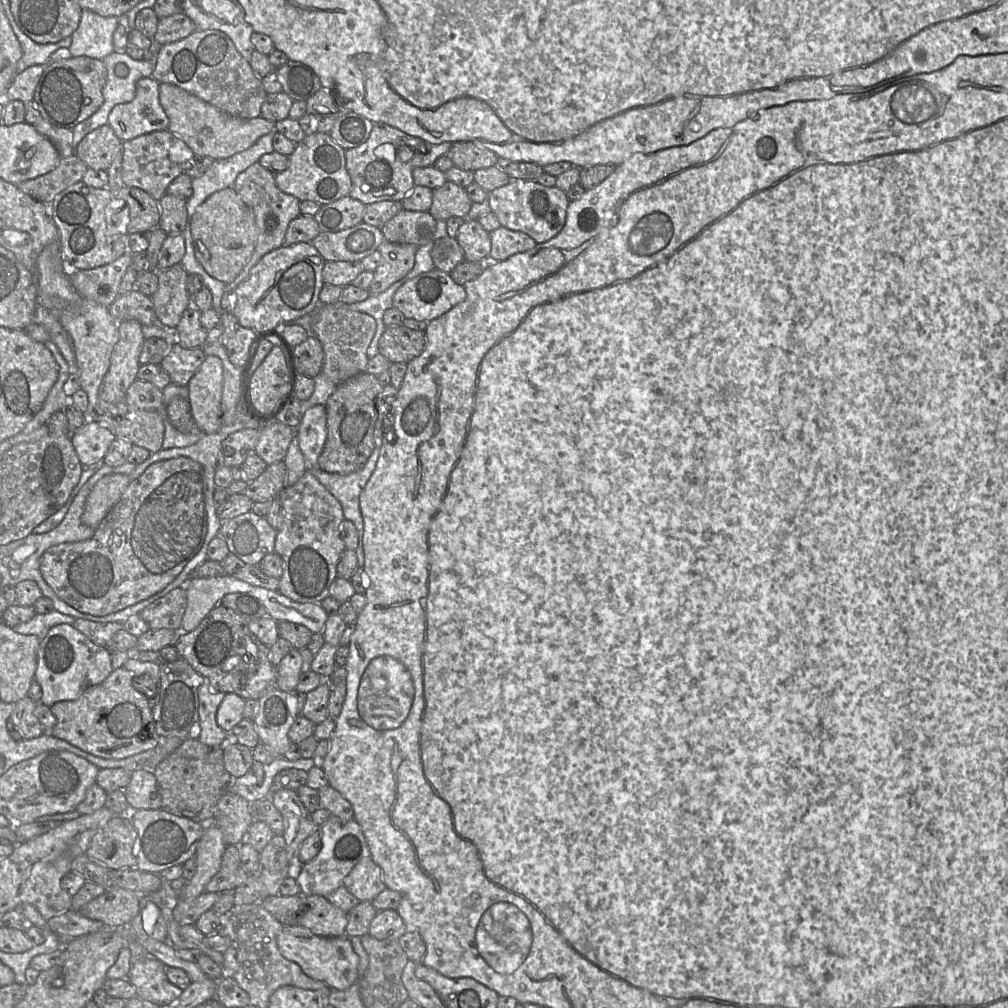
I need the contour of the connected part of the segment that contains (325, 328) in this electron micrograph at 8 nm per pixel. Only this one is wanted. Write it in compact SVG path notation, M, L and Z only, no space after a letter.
M340 301L333 304L319 304L311 313L311 333L321 343L324 352L324 373L335 385L366 372L368 364L367 350L376 332L375 319L359 311L350 310L348 304Z

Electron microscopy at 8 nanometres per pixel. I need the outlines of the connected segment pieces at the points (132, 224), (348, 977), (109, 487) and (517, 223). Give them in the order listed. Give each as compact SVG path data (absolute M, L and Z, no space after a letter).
M123 186L115 193L115 199L123 199L129 206L128 234L150 232L159 226L159 200L137 187Z
M297 924L283 927L277 945L283 957L297 963L306 975L326 983L331 989L346 990L359 979L359 956L347 936L320 937Z
M109 474L100 478L86 499L82 523L93 529L97 528L119 501L129 483L129 476L125 474Z
M511 179L509 183L495 188L488 194L491 211L503 227L522 231L537 243L543 243L556 236L564 227L569 206L566 192L556 186L544 186L536 180Z

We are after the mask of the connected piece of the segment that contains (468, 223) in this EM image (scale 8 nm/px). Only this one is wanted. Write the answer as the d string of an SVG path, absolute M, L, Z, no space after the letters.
M464 219L459 227L456 240L461 246L466 260L480 263L489 261L490 234L478 220Z

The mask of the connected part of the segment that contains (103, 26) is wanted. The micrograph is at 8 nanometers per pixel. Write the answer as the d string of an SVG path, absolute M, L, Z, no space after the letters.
M82 9L77 29L71 35L71 55L88 56L103 60L114 52L113 34L119 17L104 17L88 9Z

